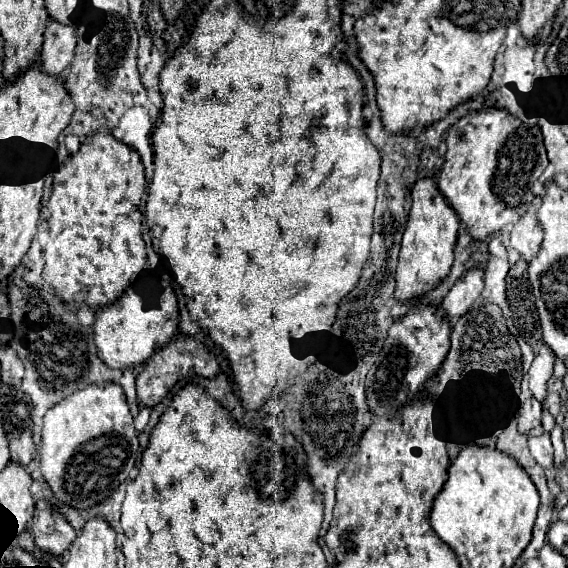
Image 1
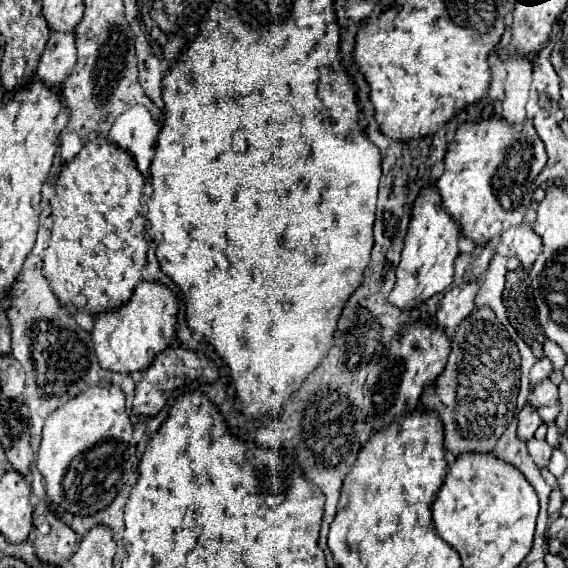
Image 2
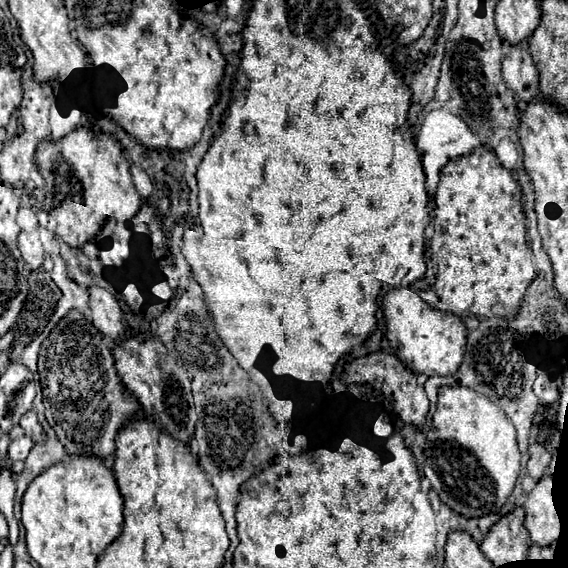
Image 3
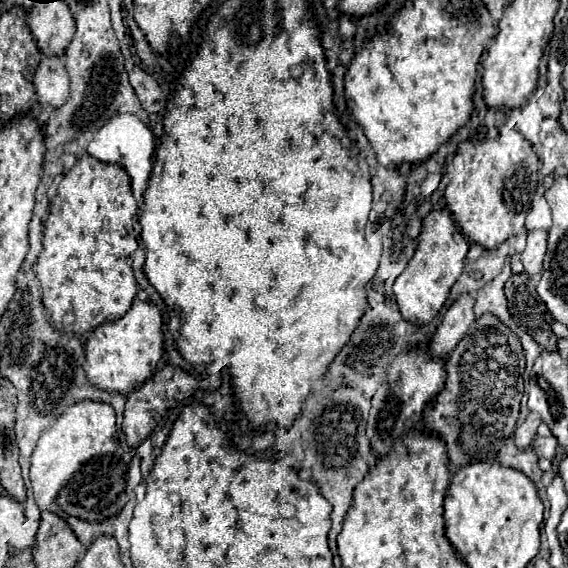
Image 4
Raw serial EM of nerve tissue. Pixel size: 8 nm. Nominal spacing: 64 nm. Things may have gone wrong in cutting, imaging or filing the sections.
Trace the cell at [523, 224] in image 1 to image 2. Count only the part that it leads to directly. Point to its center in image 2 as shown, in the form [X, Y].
[527, 243]

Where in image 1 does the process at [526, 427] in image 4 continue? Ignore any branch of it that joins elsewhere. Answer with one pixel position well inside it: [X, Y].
[530, 416]

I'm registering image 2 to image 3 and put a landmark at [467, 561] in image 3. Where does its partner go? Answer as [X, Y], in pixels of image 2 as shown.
[90, 564]

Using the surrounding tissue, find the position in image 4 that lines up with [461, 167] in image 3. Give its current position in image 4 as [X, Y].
[109, 170]

